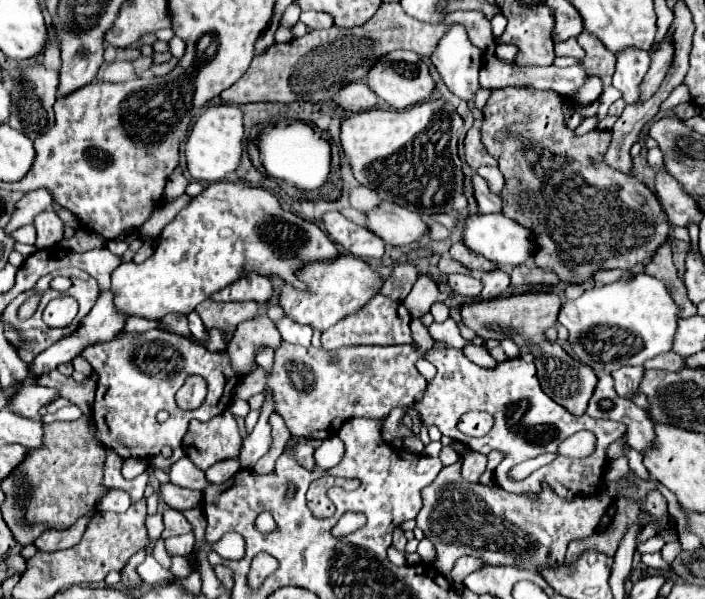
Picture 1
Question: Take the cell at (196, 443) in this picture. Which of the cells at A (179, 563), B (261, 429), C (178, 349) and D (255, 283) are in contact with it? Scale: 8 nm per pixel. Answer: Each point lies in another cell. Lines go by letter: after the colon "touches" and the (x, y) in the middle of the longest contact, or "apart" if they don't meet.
A: apart
B: touches (240, 447)
C: touches (200, 421)
D: apart

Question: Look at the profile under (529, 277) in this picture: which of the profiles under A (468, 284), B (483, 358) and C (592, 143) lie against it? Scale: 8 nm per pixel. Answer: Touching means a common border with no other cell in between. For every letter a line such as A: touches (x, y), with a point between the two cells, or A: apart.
A: apart
B: apart
C: touches (546, 268)

